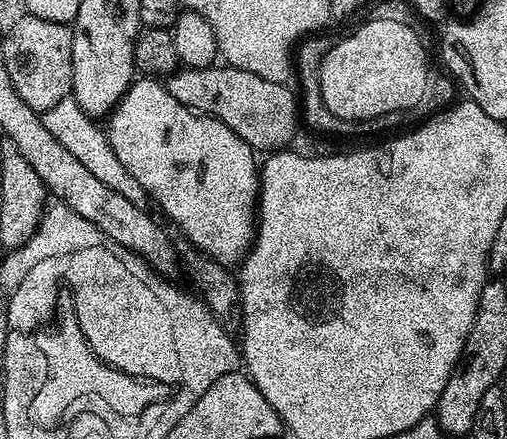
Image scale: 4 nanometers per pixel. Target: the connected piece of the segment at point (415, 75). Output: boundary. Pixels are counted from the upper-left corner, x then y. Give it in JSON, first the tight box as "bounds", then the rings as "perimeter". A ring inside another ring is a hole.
{"bounds":[319,17,432,122],"perimeter":[[[382,17],[379,21],[366,21],[358,30],[355,31],[351,37],[343,36],[336,43],[336,47],[332,51],[328,51],[324,55],[322,65],[319,67],[319,79],[320,79],[320,95],[324,106],[328,107],[328,111],[333,115],[339,116],[342,120],[362,122],[371,120],[373,117],[385,115],[387,113],[403,113],[406,109],[413,109],[416,103],[420,103],[420,99],[424,95],[426,86],[429,85],[432,76],[432,70],[426,66],[426,49],[422,46],[422,41],[405,25],[402,21],[393,21],[390,17]]]}

